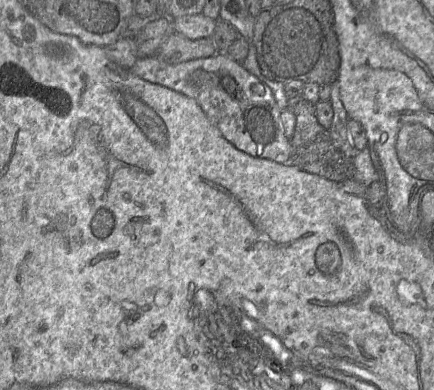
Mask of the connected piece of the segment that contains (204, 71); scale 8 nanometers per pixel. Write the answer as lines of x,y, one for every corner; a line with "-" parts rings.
222,52
177,64
168,64
155,55
139,57
130,68
138,77
163,85
194,99
222,136
249,155
288,163
290,139
285,135
273,92
242,64

